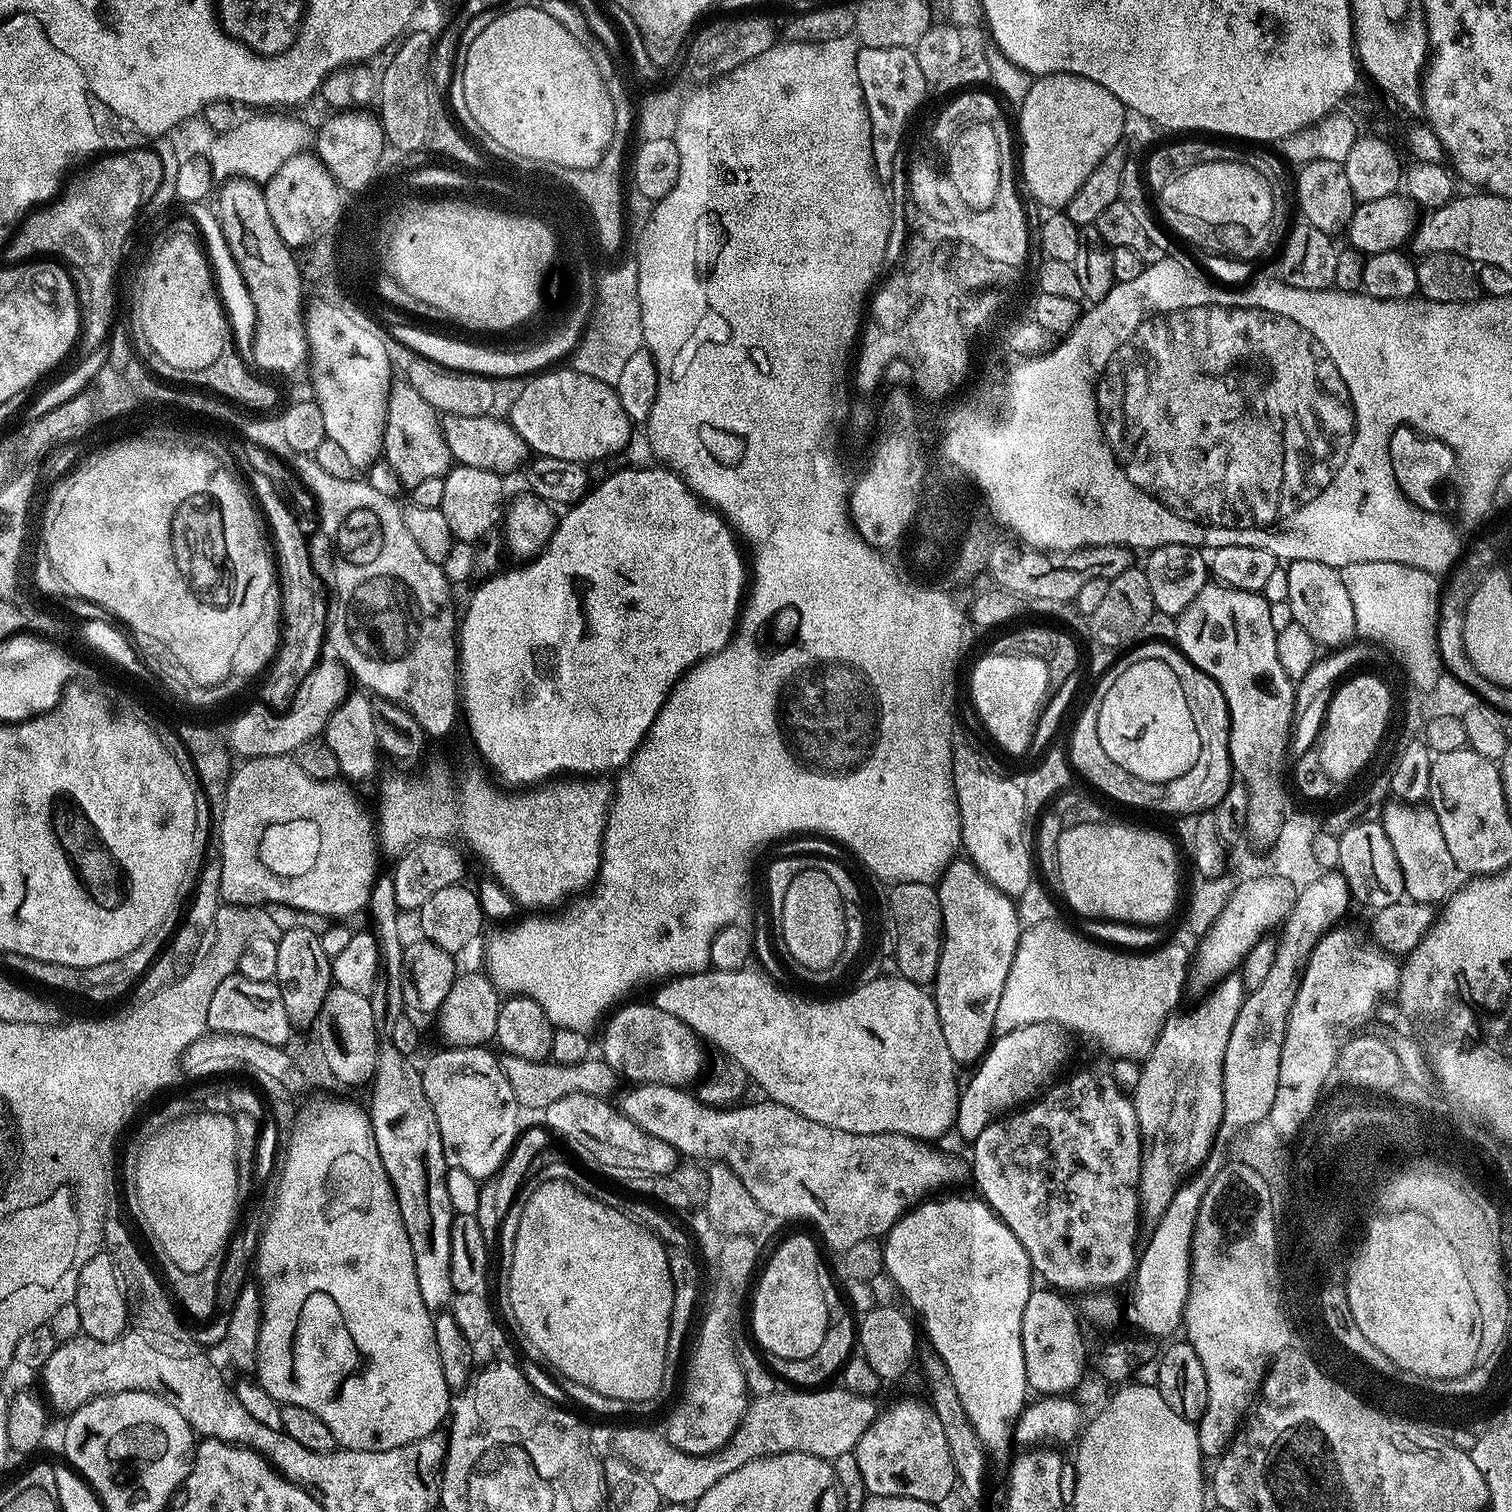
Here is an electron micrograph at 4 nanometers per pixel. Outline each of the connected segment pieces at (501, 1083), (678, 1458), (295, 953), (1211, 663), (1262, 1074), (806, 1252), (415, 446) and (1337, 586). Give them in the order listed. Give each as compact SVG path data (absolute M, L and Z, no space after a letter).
M484 1046L478 1048L448 1048L447 1050L443 1050L444 1052L438 1053L437 1056L430 1057L428 1065L423 1065L422 1068L422 1086L424 1087L426 1098L430 1102L430 1106L434 1110L434 1118L438 1122L438 1130L442 1138L442 1150L444 1151L444 1157L446 1158L449 1168L466 1170L466 1174L470 1174L470 1178L481 1182L487 1180L488 1177L493 1177L500 1171L501 1164L504 1163L504 1159L508 1157L508 1153L512 1150L512 1145L516 1142L518 1129L521 1127L520 1115L522 1115L521 1109L518 1107L516 1099L514 1098L514 1090L510 1086L510 1082L506 1078L504 1071L500 1069L497 1053L487 1052L488 1050L489 1049Z
M842 1386L819 1390L777 1390L768 1396L755 1397L740 1419L732 1437L723 1448L705 1456L687 1456L672 1445L668 1437L648 1428L620 1428L612 1440L617 1457L634 1470L646 1474L654 1482L661 1501L669 1504L693 1505L718 1478L726 1478L738 1466L763 1456L783 1452L801 1452L820 1460L833 1462L839 1455L852 1452L865 1430L878 1415L873 1401L866 1396L850 1394Z
M297 926L289 932L281 932L280 939L275 941L277 948L277 972L274 982L282 994L282 1006L286 1008L286 1018L292 1023L293 1029L308 1028L320 1019L322 1002L326 1002L326 994L332 989L332 961L322 950L320 936L313 929Z
M1209 582L1184 607L1184 611L1175 621L1174 640L1190 663L1198 665L1206 674L1210 674L1210 678L1214 678L1214 682L1220 684L1228 703L1228 749L1232 755L1232 767L1248 791L1246 836L1248 834L1251 843L1258 843L1263 850L1268 850L1278 839L1286 819L1284 784L1280 781L1280 771L1284 768L1290 733L1294 727L1296 689L1286 670L1282 670L1282 662L1278 662L1277 632L1270 622L1270 603L1267 599L1263 600L1264 598L1255 592L1243 592L1229 587L1223 582Z
M1339 870L1321 871L1299 889L1296 904L1279 929L1276 953L1270 974L1266 974L1258 990L1248 992L1244 1004L1238 1010L1238 1018L1232 1027L1230 1042L1224 1046L1224 1089L1228 1091L1228 1116L1236 1108L1236 1116L1244 1116L1240 1108L1271 1110L1275 1091L1278 1090L1278 1066L1282 1058L1284 1032L1288 1028L1288 1015L1296 997L1304 965L1316 949L1316 943L1329 935L1333 927L1345 919L1344 911L1350 905L1348 882Z
M808 1236L786 1237L762 1272L763 1268L759 1273L756 1297L752 1296L750 1300L750 1332L755 1343L765 1353L781 1358L810 1358L826 1338L830 1305L830 1300L824 1297L824 1284L820 1281L820 1252L815 1242Z
M407 382L392 385L386 414L383 459L398 474L403 485L411 486L422 482L422 478L438 478L453 467L452 451L442 427L441 417Z
M1293 560L1287 568L1286 599L1292 611L1293 621L1306 626L1310 638L1314 638L1317 645L1347 645L1356 636L1356 623L1354 622L1354 606L1350 602L1350 594L1346 594L1346 586L1342 586L1340 569L1309 560Z

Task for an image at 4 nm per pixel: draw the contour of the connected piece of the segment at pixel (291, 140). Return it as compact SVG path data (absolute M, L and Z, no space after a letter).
M255 114L248 121L228 131L221 131L212 140L213 173L220 178L241 176L255 180L261 186L266 185L281 163L313 147L314 128L298 117L296 114Z

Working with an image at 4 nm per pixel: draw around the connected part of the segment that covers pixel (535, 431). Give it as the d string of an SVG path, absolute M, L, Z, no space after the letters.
M564 366L557 372L552 371L533 375L512 404L512 429L527 442L529 449L541 457L552 456L554 459L566 459L583 466L590 465L591 460L604 460L607 456L622 451L632 436L634 424L622 408L622 402L618 402L615 387L598 382L598 378L576 372L571 366Z

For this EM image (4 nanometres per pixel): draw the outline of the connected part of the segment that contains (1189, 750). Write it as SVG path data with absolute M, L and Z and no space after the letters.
M1161 662L1161 664L1136 664L1135 670L1130 670L1126 674L1126 678L1120 679L1118 686L1113 686L1112 693L1104 699L1104 712L1099 714L1098 742L1102 742L1102 750L1105 757L1118 762L1118 766L1122 766L1122 770L1126 770L1138 778L1165 784L1168 780L1173 780L1182 774L1186 774L1186 770L1190 770L1190 766L1194 766L1198 762L1198 750L1200 749L1198 730L1194 730L1194 718L1190 714L1190 706L1186 706L1186 694L1182 694L1182 686L1178 682L1174 670L1170 670L1170 666L1166 666L1165 662Z

